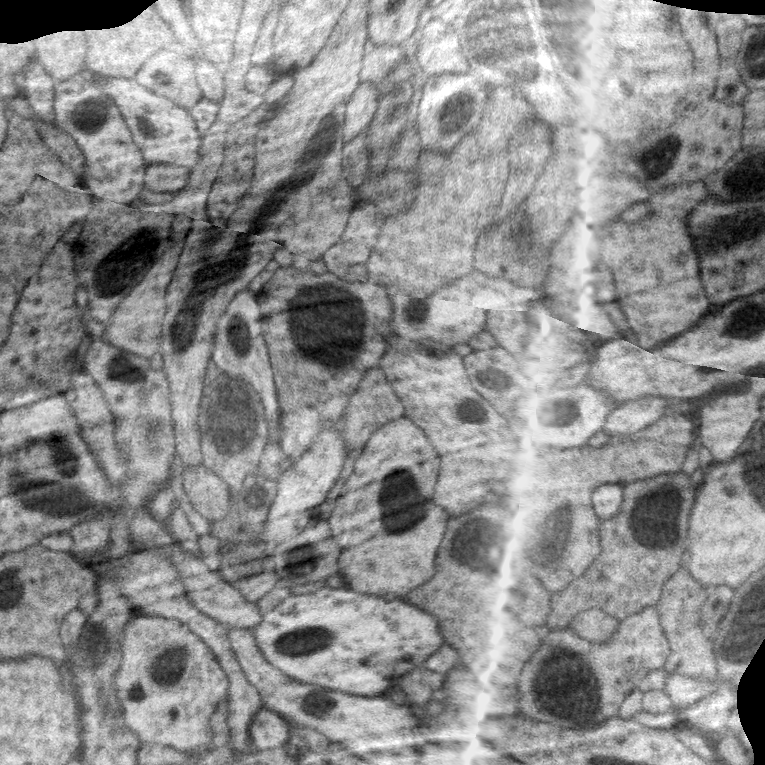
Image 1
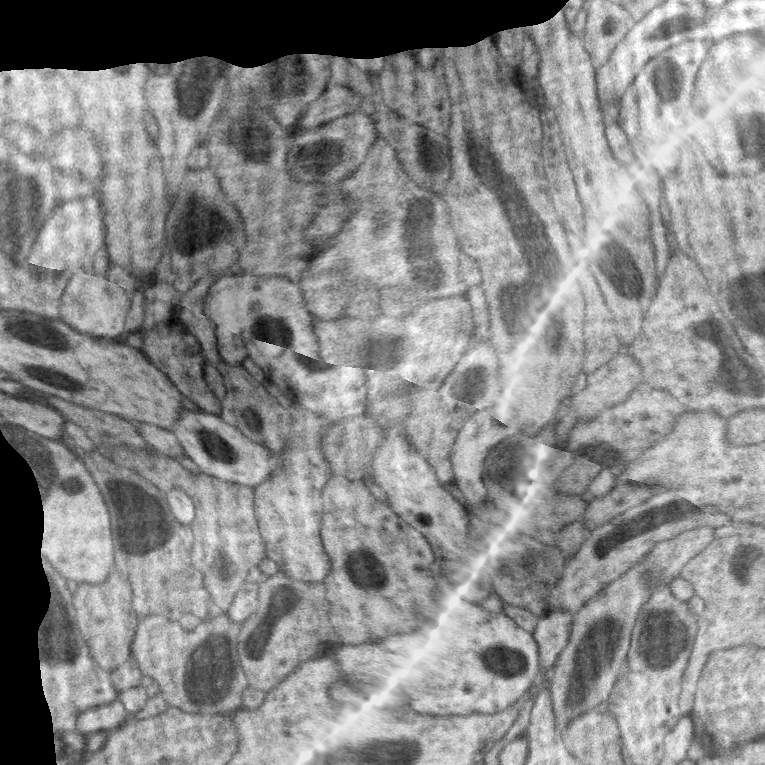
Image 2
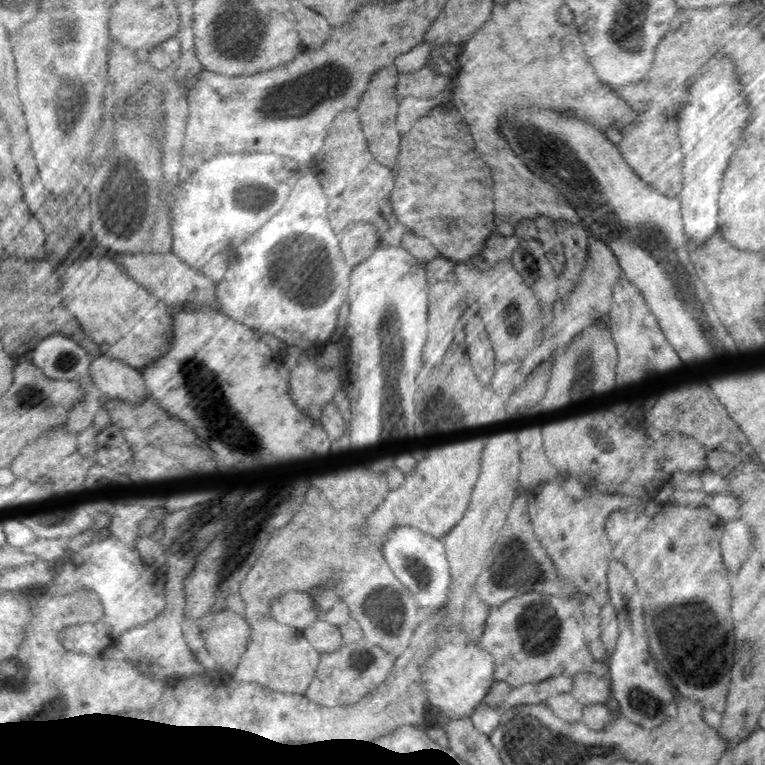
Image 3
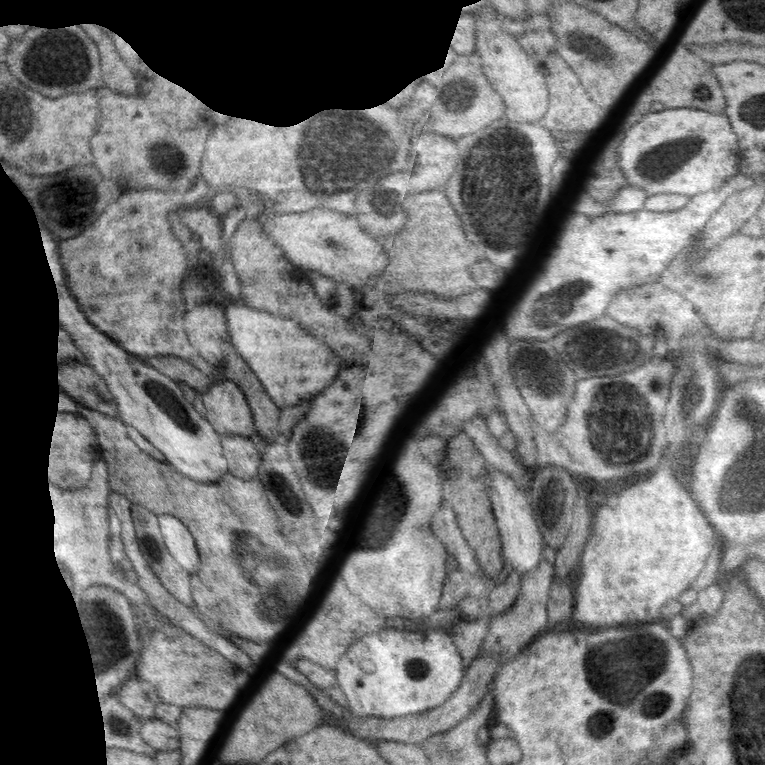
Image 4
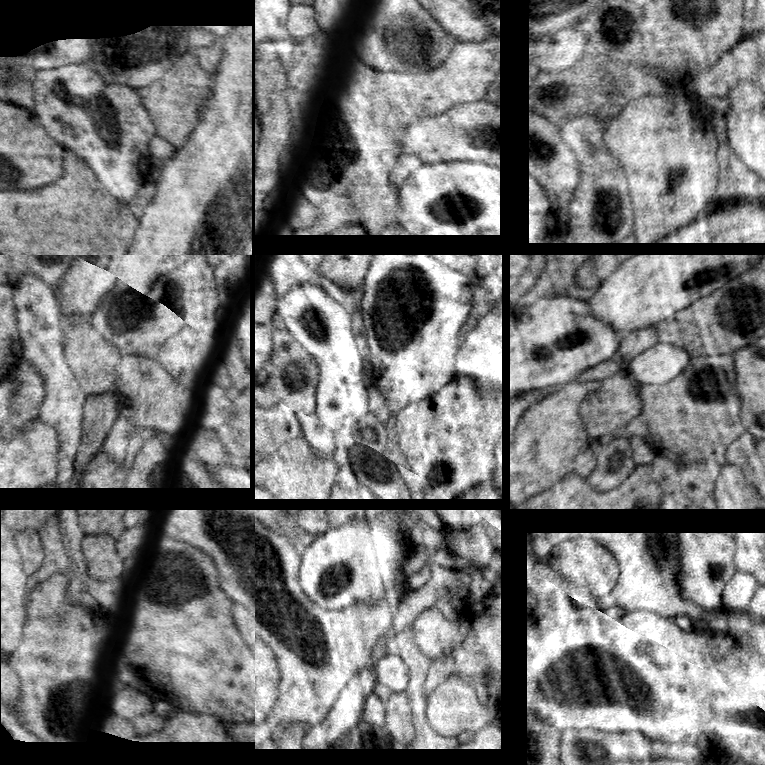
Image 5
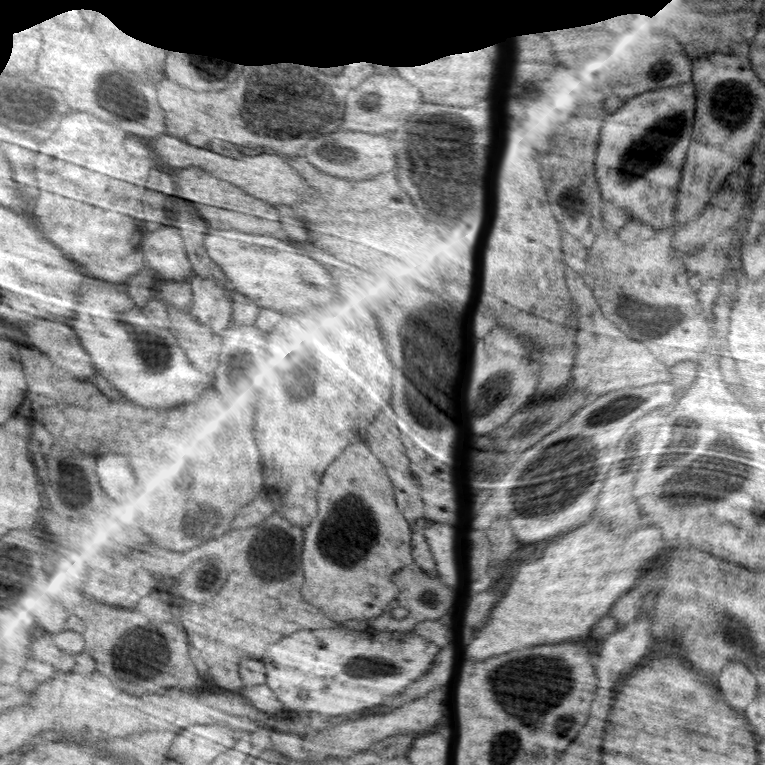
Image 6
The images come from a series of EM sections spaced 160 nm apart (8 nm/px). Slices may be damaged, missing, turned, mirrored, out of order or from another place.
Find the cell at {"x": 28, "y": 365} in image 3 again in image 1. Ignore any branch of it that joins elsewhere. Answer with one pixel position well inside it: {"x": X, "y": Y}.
{"x": 648, "y": 540}

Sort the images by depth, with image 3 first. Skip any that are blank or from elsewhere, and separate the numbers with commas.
3, 5, 2, 1, 6, 4

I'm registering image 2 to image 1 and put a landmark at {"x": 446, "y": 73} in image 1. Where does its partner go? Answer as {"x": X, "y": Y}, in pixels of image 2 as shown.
{"x": 344, "y": 121}

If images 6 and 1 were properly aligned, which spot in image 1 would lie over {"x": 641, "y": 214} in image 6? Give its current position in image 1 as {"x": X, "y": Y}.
{"x": 163, "y": 190}

